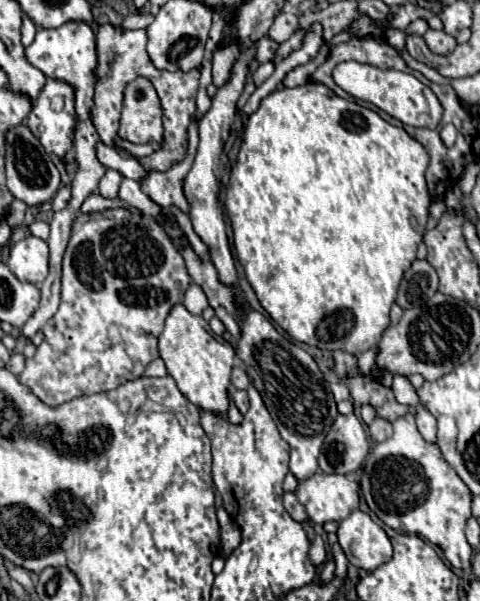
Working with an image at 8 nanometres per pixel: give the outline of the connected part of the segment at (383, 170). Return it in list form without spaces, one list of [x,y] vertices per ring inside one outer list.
[[[309,81],[295,89],[285,87],[281,91],[273,91],[261,101],[259,109],[247,119],[239,157],[231,168],[226,188],[224,211],[231,221],[236,259],[243,265],[247,281],[251,283],[259,303],[269,313],[269,317],[281,329],[285,329],[293,339],[319,349],[323,347],[329,351],[341,349],[351,355],[359,355],[377,346],[383,331],[389,327],[389,309],[395,303],[397,289],[405,273],[403,263],[413,263],[417,255],[417,247],[423,241],[429,205],[431,205],[431,197],[425,185],[427,165],[429,165],[427,151],[423,149],[421,143],[409,137],[405,129],[387,123],[371,109],[365,109],[353,101],[345,101],[337,97],[329,87],[315,81]]]

